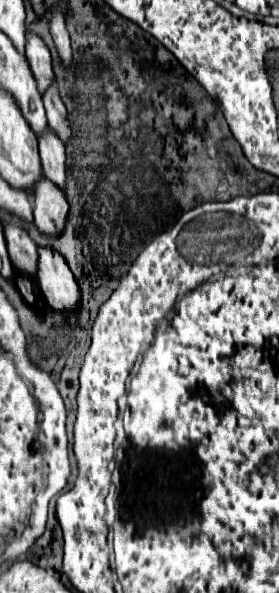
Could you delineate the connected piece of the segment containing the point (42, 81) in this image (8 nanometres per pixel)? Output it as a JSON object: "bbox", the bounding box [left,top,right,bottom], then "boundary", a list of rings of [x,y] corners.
{"bbox":[26,33,54,95],"boundary":[[[28,33],[26,39],[28,39],[26,41],[28,65],[30,65],[30,71],[32,71],[34,79],[36,79],[38,91],[42,95],[44,89],[48,89],[52,85],[52,79],[54,79],[52,65],[50,65],[50,51],[36,33]]]}

